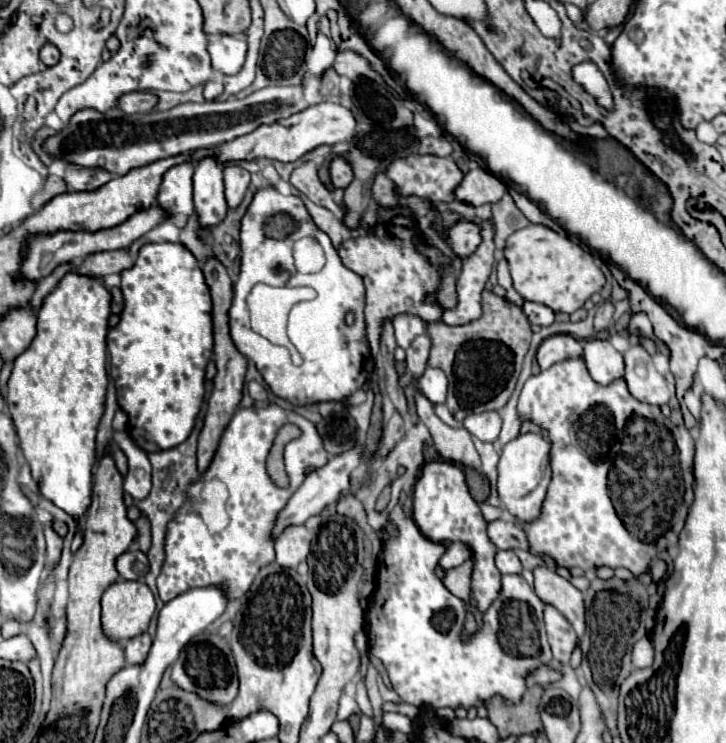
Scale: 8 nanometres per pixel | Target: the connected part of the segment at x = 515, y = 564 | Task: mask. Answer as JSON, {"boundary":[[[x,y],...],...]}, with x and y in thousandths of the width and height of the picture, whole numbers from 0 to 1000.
{"boundary":[[[691,740],[683,746],[683,762],[691,773],[716,773],[719,770],[719,756],[705,740]]]}

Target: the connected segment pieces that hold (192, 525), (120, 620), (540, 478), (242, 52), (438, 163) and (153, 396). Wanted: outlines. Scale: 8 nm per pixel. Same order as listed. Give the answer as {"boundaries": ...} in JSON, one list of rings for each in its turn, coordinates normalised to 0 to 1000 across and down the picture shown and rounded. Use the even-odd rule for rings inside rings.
{"boundaries":[[[[372,544],[366,549],[331,549],[306,581],[289,627],[284,630],[284,635],[275,635],[267,651],[259,654],[256,676],[245,684],[245,689],[229,708],[229,754],[218,775],[218,799],[223,810],[234,810],[237,805],[253,799],[262,791],[284,789],[303,791],[314,808],[333,805],[358,764],[369,756],[377,756],[377,705],[383,692],[391,686],[399,668],[419,649],[421,630],[441,627],[446,624],[446,619],[452,619],[452,614],[450,608],[446,608],[444,592],[433,571],[424,568],[419,560],[402,552],[388,552],[380,544]],[[391,571],[408,571],[416,579],[416,587],[402,592],[391,603],[391,622],[399,646],[397,657],[380,654],[366,633],[366,614],[377,598],[380,581]],[[292,646],[300,646],[314,657],[314,703],[300,713],[289,713],[278,700],[275,689],[264,686],[264,678],[278,670],[281,654]]],[[[160,781],[140,802],[140,843],[157,861],[201,851],[215,821],[209,794],[193,781]]],[[[725,581],[702,592],[694,600],[686,624],[686,665],[694,684],[719,703],[736,700],[744,692],[744,678],[752,670],[758,641],[758,595],[747,584]]],[[[303,46],[289,48],[287,73],[292,81],[292,92],[303,100],[325,100],[339,78],[339,57],[325,54],[322,48]]],[[[565,207],[559,213],[545,213],[534,226],[532,237],[543,245],[545,264],[548,266],[562,266],[562,264],[576,264],[592,275],[598,272],[625,272],[628,253],[634,250],[639,234],[628,223],[625,213],[606,213],[606,210],[592,210],[592,207]]],[[[207,326],[207,328],[198,328],[190,339],[185,358],[168,366],[168,385],[165,388],[168,388],[168,396],[171,396],[171,417],[165,423],[163,439],[154,441],[146,452],[152,487],[154,487],[152,503],[154,503],[157,517],[160,517],[163,544],[176,557],[176,584],[187,598],[193,598],[193,603],[198,603],[201,608],[231,606],[231,603],[245,600],[248,595],[253,595],[259,590],[262,579],[267,576],[267,565],[273,560],[275,544],[281,538],[281,501],[284,501],[284,490],[292,479],[292,401],[289,401],[289,390],[287,390],[287,382],[281,380],[281,369],[273,358],[273,350],[267,347],[267,342],[251,326]]]]}

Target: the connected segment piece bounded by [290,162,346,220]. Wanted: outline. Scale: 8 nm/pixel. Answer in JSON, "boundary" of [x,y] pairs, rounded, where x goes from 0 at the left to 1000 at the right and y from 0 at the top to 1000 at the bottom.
{"boundary":[[[419,218],[416,223],[405,226],[402,237],[399,237],[402,250],[408,250],[416,261],[421,261],[430,272],[452,280],[466,296],[477,293],[477,283],[468,280],[460,269],[455,256],[449,256],[449,250],[441,245],[438,240],[438,223],[433,218]]]}

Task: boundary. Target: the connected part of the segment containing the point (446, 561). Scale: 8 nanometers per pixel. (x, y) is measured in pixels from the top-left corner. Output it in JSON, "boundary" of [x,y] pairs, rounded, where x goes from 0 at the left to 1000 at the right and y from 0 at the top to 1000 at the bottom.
{"boundary":[[[625,729],[625,732],[617,735],[617,740],[612,743],[612,748],[606,751],[606,762],[612,767],[620,767],[620,764],[628,764],[628,762],[639,759],[645,751],[647,751],[647,740],[639,732]]]}

